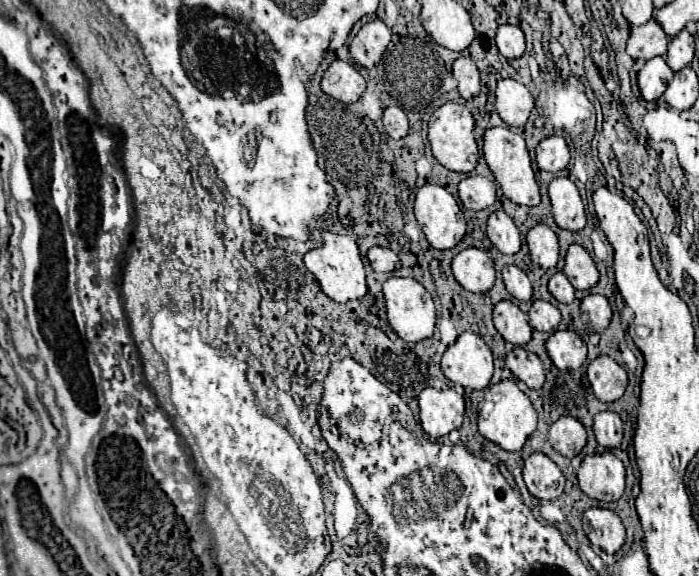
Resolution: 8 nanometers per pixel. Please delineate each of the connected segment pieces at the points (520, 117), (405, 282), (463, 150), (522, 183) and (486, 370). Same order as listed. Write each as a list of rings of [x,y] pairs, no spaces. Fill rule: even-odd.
[[[514,79],[498,81],[496,111],[506,125],[524,127],[532,109],[534,109],[534,97],[524,83]]]
[[[390,277],[384,283],[384,299],[386,299],[386,311],[388,311],[388,323],[392,329],[404,339],[418,343],[422,339],[428,339],[434,335],[436,329],[436,305],[432,301],[432,295],[416,281],[416,279],[402,279],[402,277]]]
[[[448,101],[434,111],[428,123],[428,139],[434,157],[450,171],[470,173],[478,165],[478,145],[474,139],[474,117],[464,103]]]
[[[492,127],[492,129],[486,129],[486,133],[484,133],[484,147],[482,149],[484,149],[484,157],[486,157],[490,171],[494,173],[498,185],[502,187],[504,195],[512,203],[528,205],[528,207],[540,205],[540,187],[538,187],[534,171],[532,171],[532,161],[530,161],[524,137],[512,133],[506,127]]]
[[[464,331],[442,357],[442,373],[456,385],[486,389],[492,373],[492,351],[474,331]]]

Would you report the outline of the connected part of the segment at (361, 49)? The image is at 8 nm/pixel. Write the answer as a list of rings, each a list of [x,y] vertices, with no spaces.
[[[380,19],[368,21],[352,39],[350,55],[358,65],[370,69],[382,59],[390,39],[392,39],[392,31],[386,27],[384,21]]]

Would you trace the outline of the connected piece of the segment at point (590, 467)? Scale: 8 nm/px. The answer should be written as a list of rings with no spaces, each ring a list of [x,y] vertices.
[[[610,451],[586,455],[580,471],[578,471],[578,485],[580,489],[598,501],[618,501],[624,493],[626,483],[626,469],[624,463]]]

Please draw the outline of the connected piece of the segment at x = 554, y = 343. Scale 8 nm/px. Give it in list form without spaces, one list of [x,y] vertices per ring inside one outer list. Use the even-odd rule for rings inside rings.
[[[568,329],[556,331],[546,341],[546,349],[548,349],[552,363],[562,371],[580,369],[582,363],[586,361],[586,343],[582,341],[578,333],[568,331]]]

